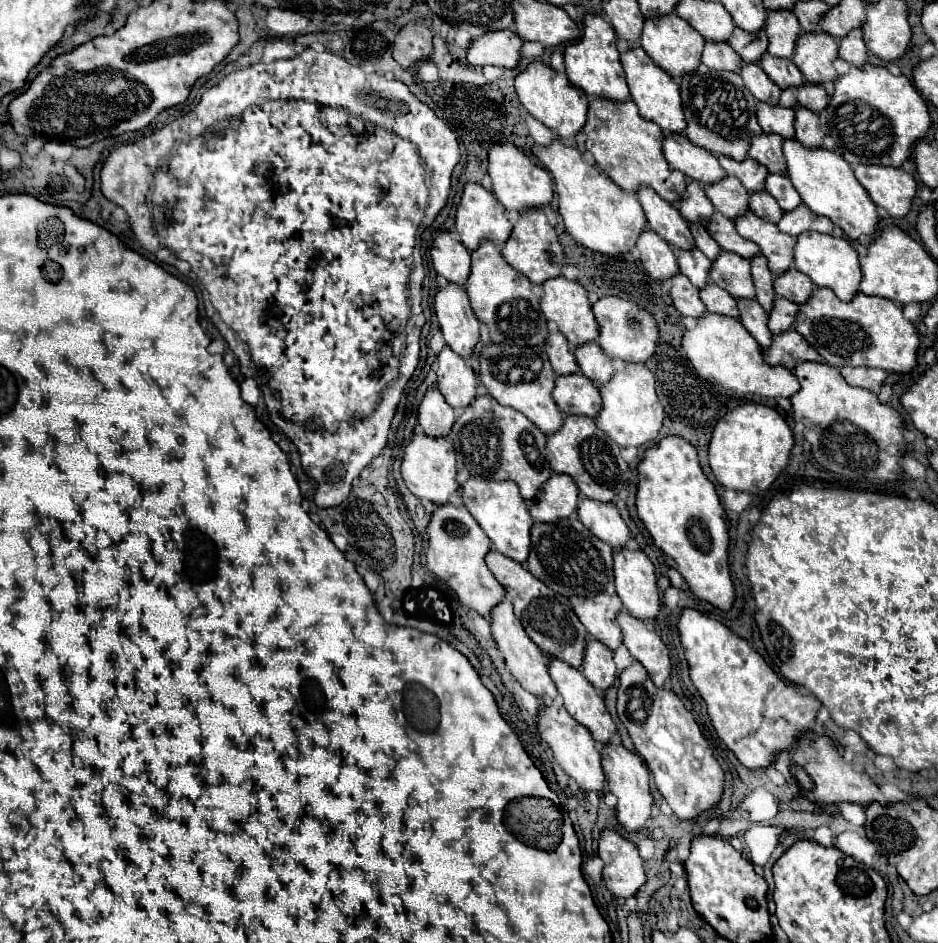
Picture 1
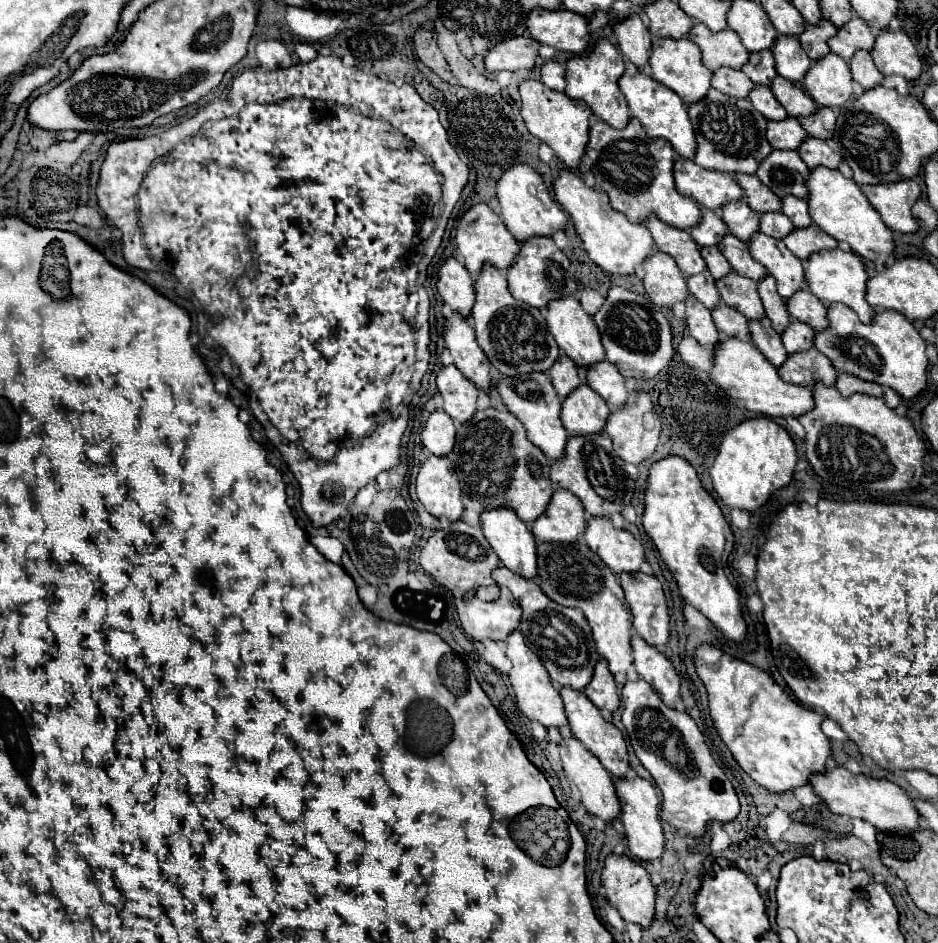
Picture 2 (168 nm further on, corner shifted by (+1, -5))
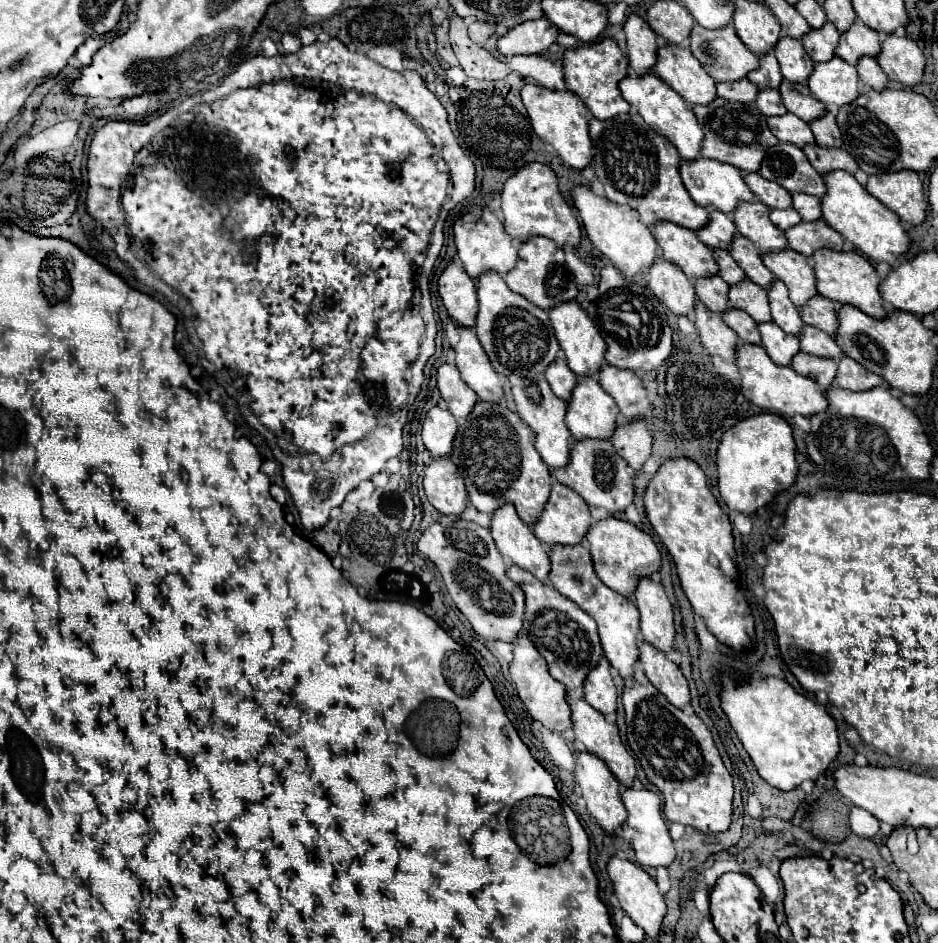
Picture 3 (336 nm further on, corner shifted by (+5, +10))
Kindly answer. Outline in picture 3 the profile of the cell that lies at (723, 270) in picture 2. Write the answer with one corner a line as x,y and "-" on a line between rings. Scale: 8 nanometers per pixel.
715,248
713,250
713,258
719,266
719,276
727,282
727,284
737,284
737,280
745,278
745,272
737,266
737,262
729,256
727,250
721,250
721,248

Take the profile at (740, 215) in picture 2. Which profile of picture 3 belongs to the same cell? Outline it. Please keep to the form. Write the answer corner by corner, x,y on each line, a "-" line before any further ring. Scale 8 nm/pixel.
759,200
741,202
733,212
733,222
737,226
737,232
747,236
761,250
761,254
783,250
787,246
783,230
773,226
769,220
769,208

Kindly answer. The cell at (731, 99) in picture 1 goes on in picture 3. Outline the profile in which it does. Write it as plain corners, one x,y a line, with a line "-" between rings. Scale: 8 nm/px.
715,96
715,100
705,106
695,104
693,114
697,116
697,122
705,134
701,144
703,158
713,158
713,160
737,166
739,170
745,170
745,172
757,172
765,156
765,148
777,144
777,138
769,132
765,124
765,116
759,112
755,104
729,102
729,100
723,100
721,96

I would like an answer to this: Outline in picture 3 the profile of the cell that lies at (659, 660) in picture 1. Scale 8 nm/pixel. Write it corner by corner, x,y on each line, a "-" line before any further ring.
641,640
639,642
639,660
643,664
645,676
649,682
677,708
683,708
689,702
689,688
687,680
683,678
679,666
669,662
661,650
653,644

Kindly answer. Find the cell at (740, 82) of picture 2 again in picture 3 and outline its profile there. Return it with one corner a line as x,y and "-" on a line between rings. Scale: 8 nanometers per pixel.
747,78
735,82
717,82
717,96
723,96
725,100
741,100
743,104
751,104
757,96
757,90
759,88

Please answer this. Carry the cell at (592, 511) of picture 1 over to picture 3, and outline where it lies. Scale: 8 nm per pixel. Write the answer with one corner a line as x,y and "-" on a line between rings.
609,516
605,520
599,520
591,524
589,532
585,534
585,540
589,542
589,550
593,556
593,566
597,576
613,590
629,596
633,600
633,590
637,586
637,580
641,576
649,576
659,570
659,550
649,534
633,526
631,522
625,522
621,518

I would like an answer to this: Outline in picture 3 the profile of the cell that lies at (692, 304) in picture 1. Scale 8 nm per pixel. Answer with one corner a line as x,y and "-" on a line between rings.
703,302
695,304
695,326
701,336
701,344
711,356
721,356
727,362
735,362
735,346
739,344
737,334
729,330
721,316
711,312

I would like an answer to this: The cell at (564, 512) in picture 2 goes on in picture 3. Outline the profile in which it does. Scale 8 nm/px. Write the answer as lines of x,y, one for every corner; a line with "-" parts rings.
555,480
545,510
533,524
533,532
547,546
579,544
591,524
593,518
585,500
581,500
577,492

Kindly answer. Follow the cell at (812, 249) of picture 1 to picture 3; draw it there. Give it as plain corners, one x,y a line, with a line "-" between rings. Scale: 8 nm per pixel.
819,248
813,254
813,262
815,262
813,270
815,270
815,278
817,278
817,292
821,296
825,296
833,302
853,304
873,318
885,318
887,316
883,300
877,292
879,276
877,276
873,264
863,254
859,254
855,250
837,252
837,250
831,250
831,248

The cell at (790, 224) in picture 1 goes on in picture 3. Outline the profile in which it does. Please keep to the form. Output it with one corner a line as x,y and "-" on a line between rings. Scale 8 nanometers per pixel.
813,220
813,222
799,222
793,228
785,230
789,248
803,252
805,256
811,256
819,248
843,248
843,238
839,232
835,232
825,220

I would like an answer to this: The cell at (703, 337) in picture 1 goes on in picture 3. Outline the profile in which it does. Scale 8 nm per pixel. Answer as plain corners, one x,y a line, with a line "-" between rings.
737,344
737,352
735,352
735,364
739,368
741,374
741,392
743,396
753,402
755,406
767,410
767,412
775,412
775,414
803,414
803,416
811,416
817,412
823,412
827,408
827,400
825,394
817,388
817,384
797,372
793,372
791,366
777,366
771,362
771,358
767,356
765,348
759,344

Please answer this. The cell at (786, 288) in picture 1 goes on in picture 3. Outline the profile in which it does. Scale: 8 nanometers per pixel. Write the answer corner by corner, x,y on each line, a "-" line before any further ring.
815,294
811,300
807,300
807,304
801,306
801,318
805,324
813,324
833,336
837,330
835,310
837,310
837,306
833,300
825,298
821,294

